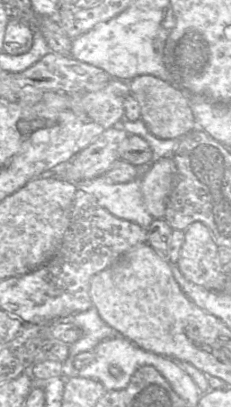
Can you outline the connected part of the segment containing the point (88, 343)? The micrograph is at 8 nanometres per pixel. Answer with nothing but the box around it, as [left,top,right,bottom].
[63,306,121,378]

